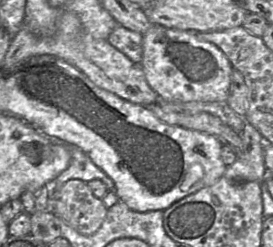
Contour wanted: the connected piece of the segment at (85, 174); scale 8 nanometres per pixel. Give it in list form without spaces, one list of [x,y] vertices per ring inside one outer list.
[[[71,148],[71,160],[69,166],[58,177],[48,184],[50,189],[50,200],[53,194],[67,181],[79,179],[84,182],[98,179],[102,181],[108,191],[115,191],[115,184],[100,168],[98,168],[91,159],[79,148]]]

